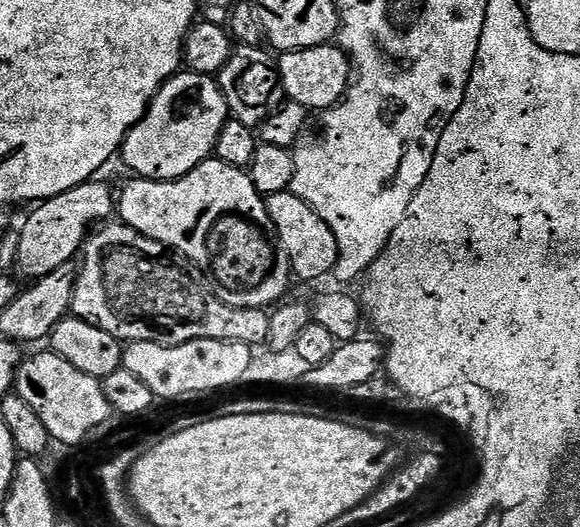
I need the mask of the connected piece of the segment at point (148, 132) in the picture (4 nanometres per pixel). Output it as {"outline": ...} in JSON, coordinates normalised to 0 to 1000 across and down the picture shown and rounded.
{"outline":[[[307,137],[281,157],[260,190],[247,228],[240,228],[233,243],[226,243],[226,250],[209,275],[205,300],[216,306],[219,321],[231,323],[228,328],[234,336],[260,338],[267,345],[303,345],[305,340],[322,334],[322,326],[329,326],[345,307],[369,298],[378,258],[397,224],[395,199],[372,146]]]}

